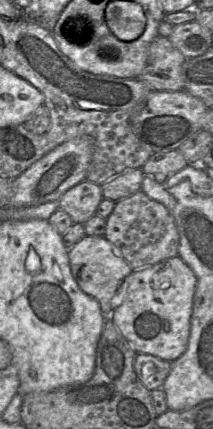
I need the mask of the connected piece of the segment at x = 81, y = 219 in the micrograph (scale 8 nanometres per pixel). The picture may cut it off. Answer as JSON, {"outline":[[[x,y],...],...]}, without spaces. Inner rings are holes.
{"outline":[[[86,179],[68,189],[60,197],[59,208],[67,212],[73,222],[84,224],[97,214],[102,199],[101,186]]]}

